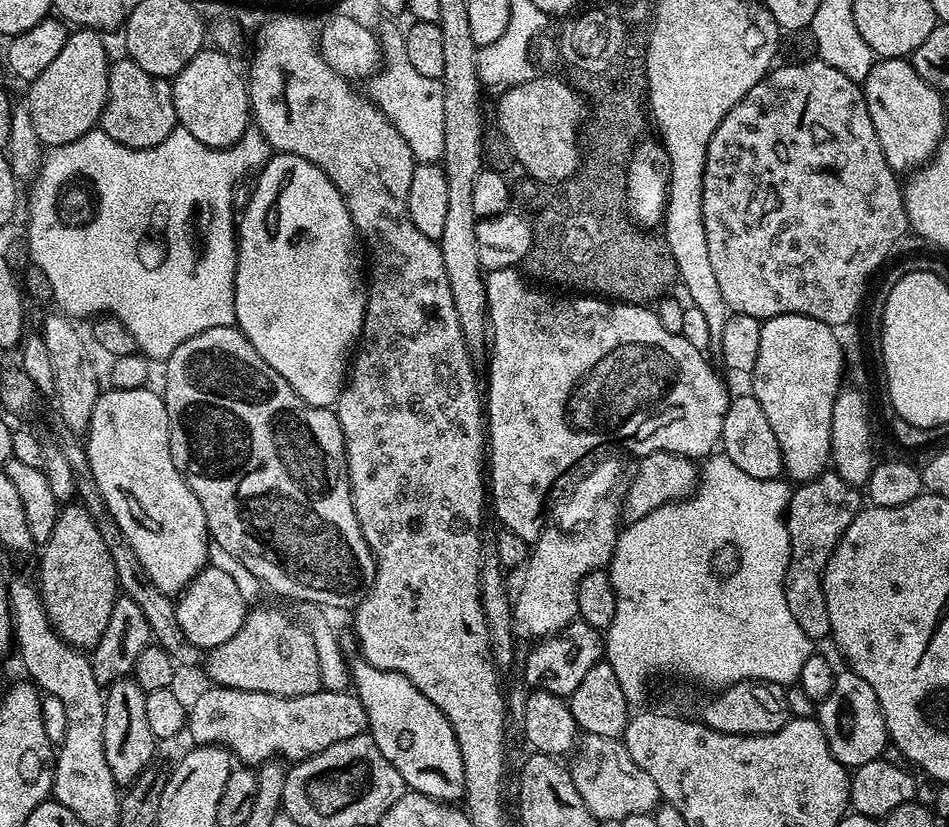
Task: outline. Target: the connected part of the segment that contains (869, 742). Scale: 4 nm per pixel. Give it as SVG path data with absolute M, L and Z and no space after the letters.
M851 670L837 671L830 694L826 694L826 698L819 701L818 719L826 734L830 754L834 754L834 758L838 758L838 762L842 762L849 770L858 769L866 762L879 760L883 747L889 742L882 706L878 706L878 697L874 695L874 690L870 690L866 678Z

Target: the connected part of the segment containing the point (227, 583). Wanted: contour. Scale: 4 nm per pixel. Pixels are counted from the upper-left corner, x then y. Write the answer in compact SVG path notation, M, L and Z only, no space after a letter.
M205 566L188 583L188 587L179 593L175 606L176 621L178 626L182 626L182 634L186 634L188 641L202 650L211 650L222 646L222 642L230 642L230 638L242 630L242 622L250 611L249 601L244 600L237 583L225 571L211 566Z

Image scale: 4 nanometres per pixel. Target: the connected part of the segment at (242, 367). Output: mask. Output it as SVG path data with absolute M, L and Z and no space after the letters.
M214 326L214 330L202 330L202 334L194 334L194 338L186 338L174 354L170 354L164 368L164 388L162 395L168 425L170 426L170 454L174 458L174 466L182 474L182 478L194 490L194 498L202 502L202 510L206 514L208 534L211 543L222 546L223 550L232 554L254 574L265 589L277 592L288 600L298 600L304 604L315 604L330 608L355 609L364 598L365 592L371 588L376 577L376 559L372 557L366 538L362 538L362 526L358 526L358 514L354 514L354 502L350 494L350 478L346 450L342 438L342 426L338 422L332 408L319 408L308 404L299 394L254 350L254 346L240 333L235 326Z

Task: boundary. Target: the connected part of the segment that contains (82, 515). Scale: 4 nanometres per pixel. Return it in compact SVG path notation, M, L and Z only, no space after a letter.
M79 502L69 503L61 507L58 518L54 522L54 534L42 546L44 552L40 556L40 580L38 587L44 597L44 606L52 617L52 627L60 633L74 648L91 650L102 638L102 630L106 630L106 622L110 622L110 610L114 610L114 602L118 595L114 558L110 558L110 550L106 542L98 534L94 518Z

